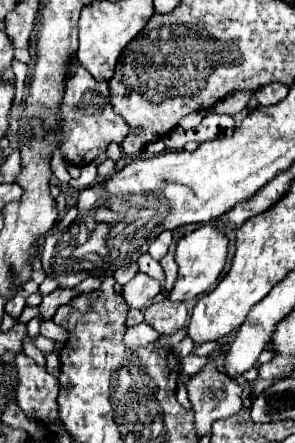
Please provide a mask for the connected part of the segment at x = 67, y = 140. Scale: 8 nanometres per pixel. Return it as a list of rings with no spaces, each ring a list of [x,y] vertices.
[[[79,66],[75,76],[65,86],[65,96],[61,104],[61,142],[59,150],[63,152],[65,160],[73,166],[85,166],[93,162],[99,154],[105,152],[109,142],[121,144],[129,134],[129,126],[123,124],[123,118],[111,110],[109,104],[109,84],[95,82],[87,70]]]

